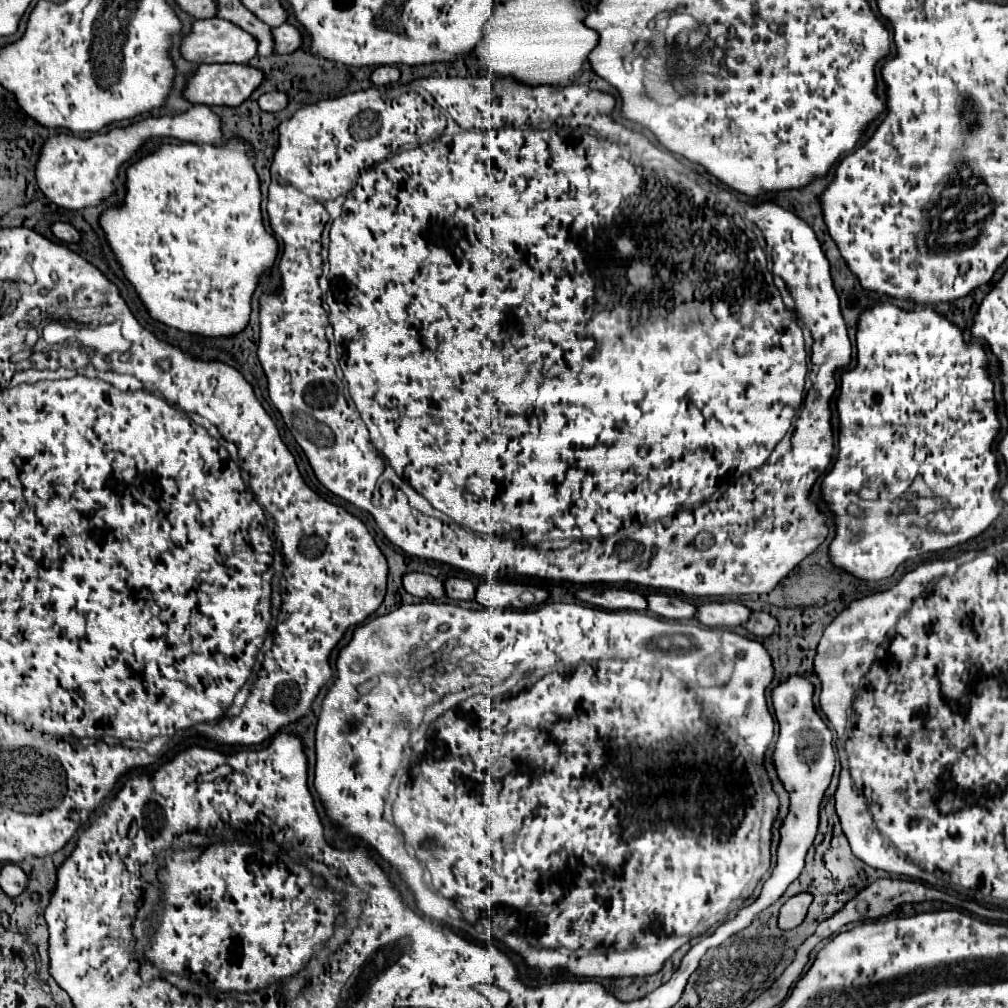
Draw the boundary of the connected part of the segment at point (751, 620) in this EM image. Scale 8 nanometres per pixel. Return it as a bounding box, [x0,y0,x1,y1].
[742,611,778,635]

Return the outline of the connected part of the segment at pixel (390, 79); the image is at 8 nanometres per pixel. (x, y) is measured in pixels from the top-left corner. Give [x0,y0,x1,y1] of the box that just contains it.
[370,67,400,87]

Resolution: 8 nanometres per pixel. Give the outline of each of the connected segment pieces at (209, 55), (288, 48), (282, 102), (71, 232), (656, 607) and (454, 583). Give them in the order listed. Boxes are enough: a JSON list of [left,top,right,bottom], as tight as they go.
[[180,19,258,63],[272,23,300,55],[258,91,288,113],[50,221,80,243],[646,593,696,621],[444,579,474,599]]

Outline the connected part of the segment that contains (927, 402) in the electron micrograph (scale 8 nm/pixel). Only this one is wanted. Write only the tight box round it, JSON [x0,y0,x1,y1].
[820,303,1000,581]

